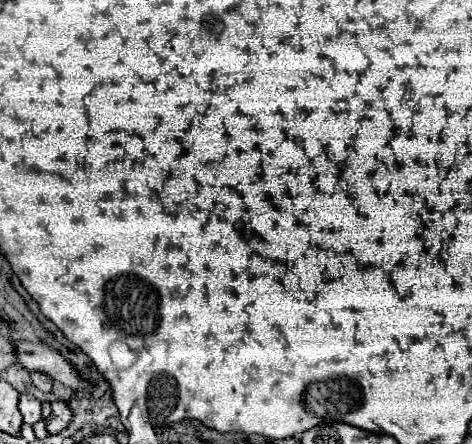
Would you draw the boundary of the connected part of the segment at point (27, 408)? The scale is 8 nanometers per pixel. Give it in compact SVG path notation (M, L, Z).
M21 394L19 398L19 410L23 414L23 422L25 424L35 424L41 420L41 402L37 398L33 398L31 394Z

